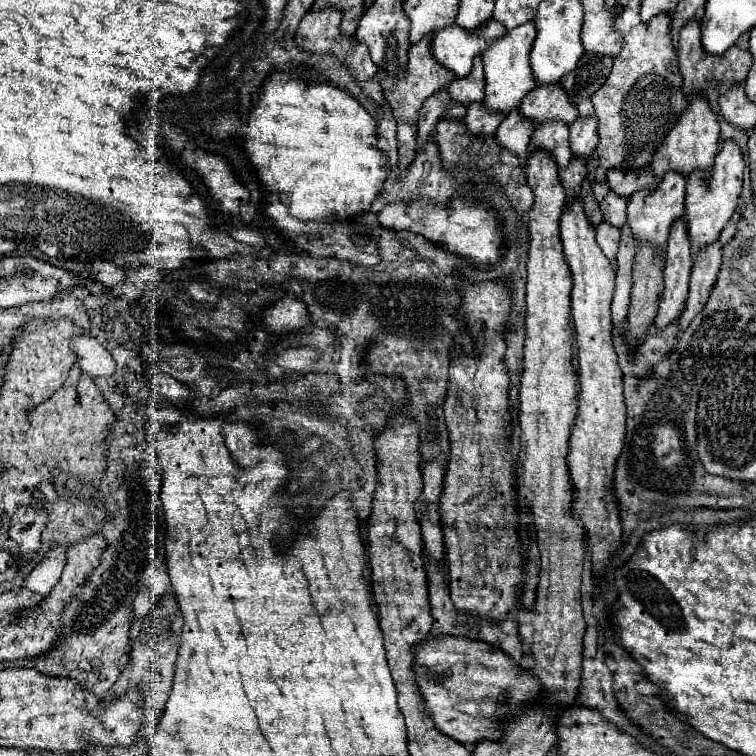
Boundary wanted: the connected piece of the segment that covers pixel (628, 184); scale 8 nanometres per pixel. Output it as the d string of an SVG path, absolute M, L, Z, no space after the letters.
M651 168L645 174L621 174L621 170L611 170L607 174L607 184L609 184L609 192L629 200L639 190L653 190L655 178L651 174Z

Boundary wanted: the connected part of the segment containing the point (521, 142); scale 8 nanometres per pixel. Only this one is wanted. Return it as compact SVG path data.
M513 110L513 114L509 114L509 118L501 122L501 126L495 132L495 140L499 146L507 148L517 156L523 156L527 152L531 134L529 134L529 126L521 122L521 114L517 114L517 110Z

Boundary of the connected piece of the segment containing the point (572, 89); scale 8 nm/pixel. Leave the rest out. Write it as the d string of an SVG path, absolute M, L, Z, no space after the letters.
M583 54L577 68L561 80L561 88L565 90L569 102L577 106L579 116L593 116L591 96L603 86L609 72L611 58L589 58L589 54Z

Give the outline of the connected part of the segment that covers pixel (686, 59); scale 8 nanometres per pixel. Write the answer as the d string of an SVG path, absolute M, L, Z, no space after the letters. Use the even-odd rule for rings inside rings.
M691 20L679 34L679 48L677 48L677 56L679 56L679 68L681 68L681 76L683 76L683 92L685 94L701 94L703 88L707 88L707 84L717 82L717 84L741 84L747 78L749 66L751 66L751 58L747 50L741 50L739 46L733 46L731 50L727 50L721 56L709 56L705 54L703 46L701 46L701 30L699 30L699 22Z

